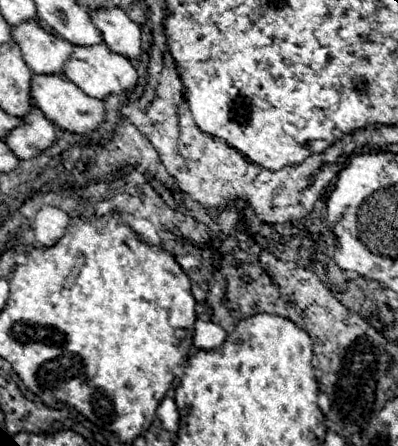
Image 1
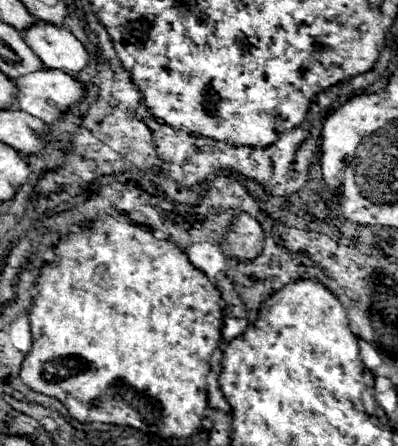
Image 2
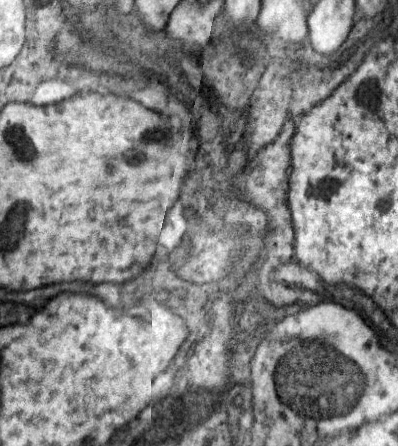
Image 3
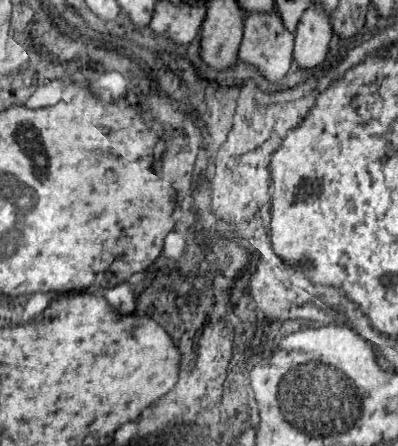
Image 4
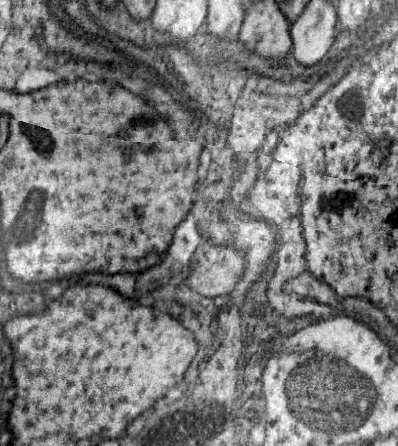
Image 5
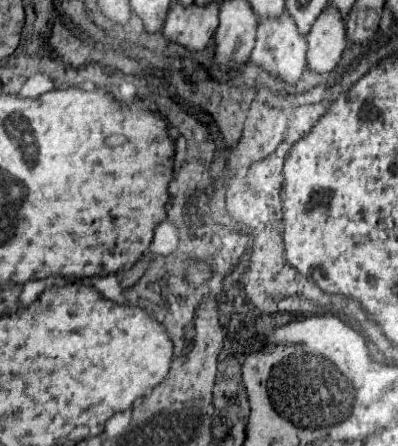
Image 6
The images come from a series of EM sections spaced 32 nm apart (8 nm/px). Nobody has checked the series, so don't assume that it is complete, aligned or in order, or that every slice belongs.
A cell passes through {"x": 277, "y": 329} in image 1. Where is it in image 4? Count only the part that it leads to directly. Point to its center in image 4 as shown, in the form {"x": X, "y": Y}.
{"x": 79, "y": 370}

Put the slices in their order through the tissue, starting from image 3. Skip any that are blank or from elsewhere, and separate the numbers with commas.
3, 5, 2, 6, 4, 1

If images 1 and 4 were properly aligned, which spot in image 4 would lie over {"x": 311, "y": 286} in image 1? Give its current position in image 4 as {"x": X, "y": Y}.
{"x": 215, "y": 361}

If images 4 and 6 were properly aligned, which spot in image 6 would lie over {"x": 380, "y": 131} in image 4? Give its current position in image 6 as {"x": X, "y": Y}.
{"x": 391, "y": 140}

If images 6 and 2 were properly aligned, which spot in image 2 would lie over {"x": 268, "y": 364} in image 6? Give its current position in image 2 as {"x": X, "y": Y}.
{"x": 354, "y": 196}

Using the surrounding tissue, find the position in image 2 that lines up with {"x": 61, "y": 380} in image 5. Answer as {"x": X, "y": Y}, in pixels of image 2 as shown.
{"x": 305, "y": 413}

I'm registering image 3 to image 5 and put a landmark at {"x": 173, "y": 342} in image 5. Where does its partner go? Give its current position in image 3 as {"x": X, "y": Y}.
{"x": 160, "y": 328}

